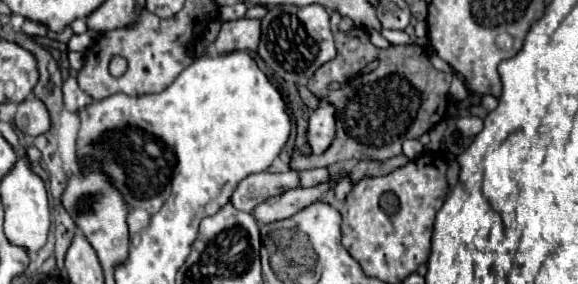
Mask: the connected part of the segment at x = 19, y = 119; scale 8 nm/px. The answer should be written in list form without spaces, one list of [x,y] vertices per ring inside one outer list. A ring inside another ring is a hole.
[[[32,96],[32,98],[26,98],[24,102],[18,104],[18,112],[16,112],[16,128],[24,134],[30,134],[30,136],[40,136],[44,132],[50,130],[50,114],[48,114],[48,108],[46,104]]]

